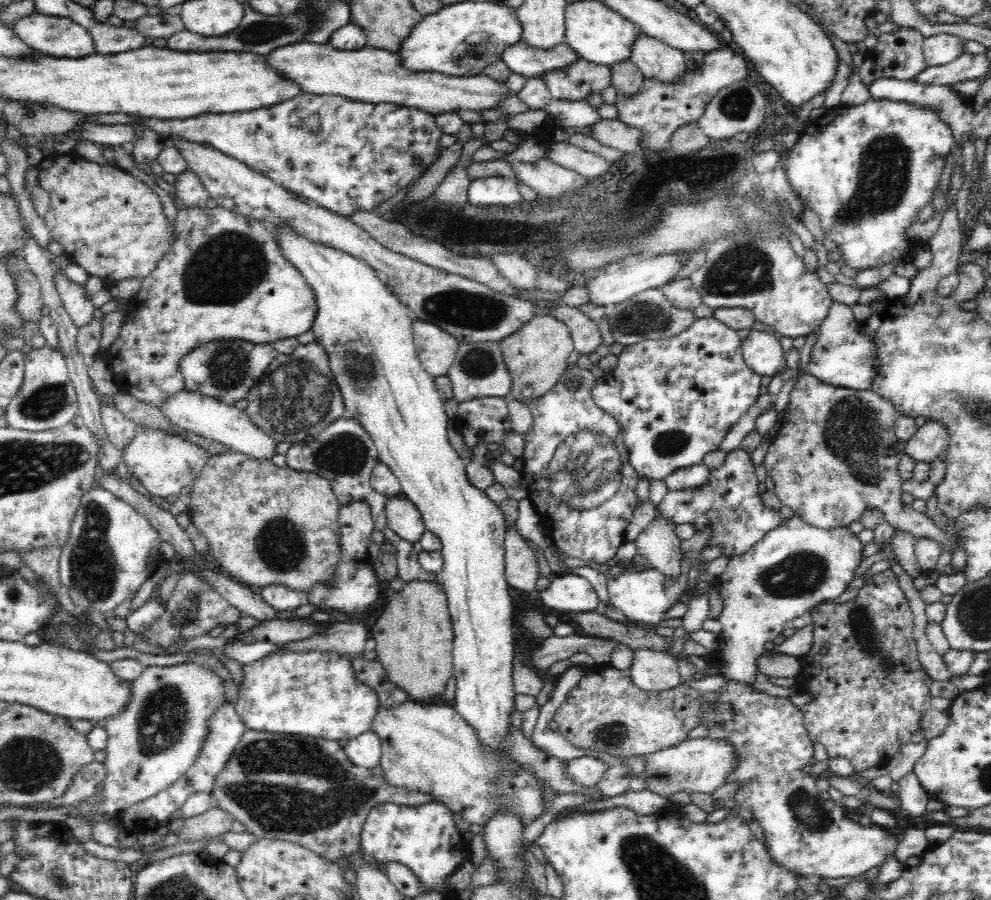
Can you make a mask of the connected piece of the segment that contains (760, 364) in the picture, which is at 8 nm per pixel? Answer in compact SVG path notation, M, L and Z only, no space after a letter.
M752 329L744 341L740 352L744 362L762 376L773 376L784 366L785 354L773 333Z

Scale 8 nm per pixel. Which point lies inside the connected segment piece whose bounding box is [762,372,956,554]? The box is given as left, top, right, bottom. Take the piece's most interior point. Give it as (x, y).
(835, 456)

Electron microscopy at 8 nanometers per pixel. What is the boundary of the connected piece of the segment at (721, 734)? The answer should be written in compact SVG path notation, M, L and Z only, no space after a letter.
M727 681L727 685L717 694L717 706L714 710L705 708L702 724L710 729L710 737L727 740L733 744L738 764L727 782L741 780L742 787L735 795L733 803L745 813L758 820L762 826L764 849L771 860L794 877L818 879L839 879L857 877L875 866L881 866L890 852L897 849L896 840L890 832L875 824L862 825L848 817L846 806L837 805L832 800L823 800L814 785L811 774L802 773L800 767L808 764L812 758L813 742L804 727L800 709L794 707L786 698L772 697L757 692L755 685Z

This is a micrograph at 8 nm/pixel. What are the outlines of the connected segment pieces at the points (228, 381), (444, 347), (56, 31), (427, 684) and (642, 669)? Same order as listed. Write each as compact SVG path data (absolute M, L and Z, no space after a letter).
M240 340L210 341L189 352L179 369L186 381L185 389L200 392L230 406L245 398L246 392L260 381L269 364L278 355L271 344L248 344Z
M418 319L413 320L413 335L419 361L426 373L432 378L447 375L461 344L444 329Z
M33 13L16 22L12 29L26 46L41 54L56 58L82 58L96 53L90 31L68 17L60 18Z
M412 581L386 602L382 616L370 630L370 638L376 641L376 649L372 656L382 664L384 676L388 682L400 687L408 698L416 703L426 704L432 698L440 696L446 689L447 682L454 677L453 660L453 625L449 614L448 602L441 584L434 581Z
M646 649L633 654L634 662L629 672L638 688L644 691L665 691L681 684L678 661L674 657Z

